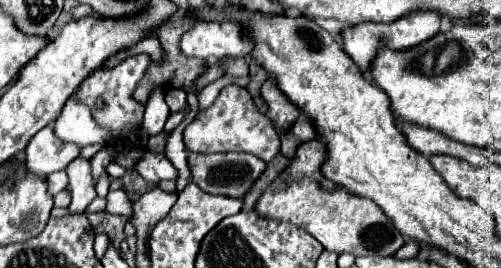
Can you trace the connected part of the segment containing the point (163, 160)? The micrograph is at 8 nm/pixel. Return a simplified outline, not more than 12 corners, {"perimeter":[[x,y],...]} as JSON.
{"perimeter":[[146,152],[134,170],[154,186],[178,180],[166,154]]}

